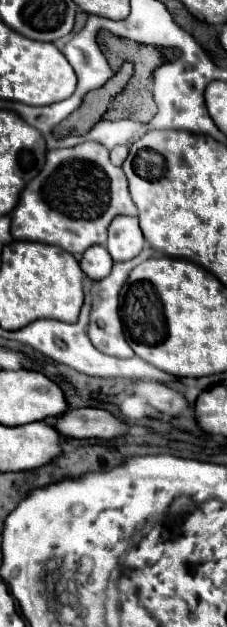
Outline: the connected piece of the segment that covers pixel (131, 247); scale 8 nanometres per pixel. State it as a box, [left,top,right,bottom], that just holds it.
[107,215,145,261]

